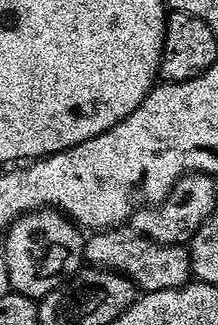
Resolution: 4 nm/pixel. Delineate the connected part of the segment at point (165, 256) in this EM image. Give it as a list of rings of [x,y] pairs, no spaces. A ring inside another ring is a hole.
[[[129,225],[108,227],[85,236],[84,259],[87,264],[113,269],[126,275],[139,292],[163,291],[185,287],[191,282],[189,246],[173,243],[164,245],[144,237],[136,228]]]

